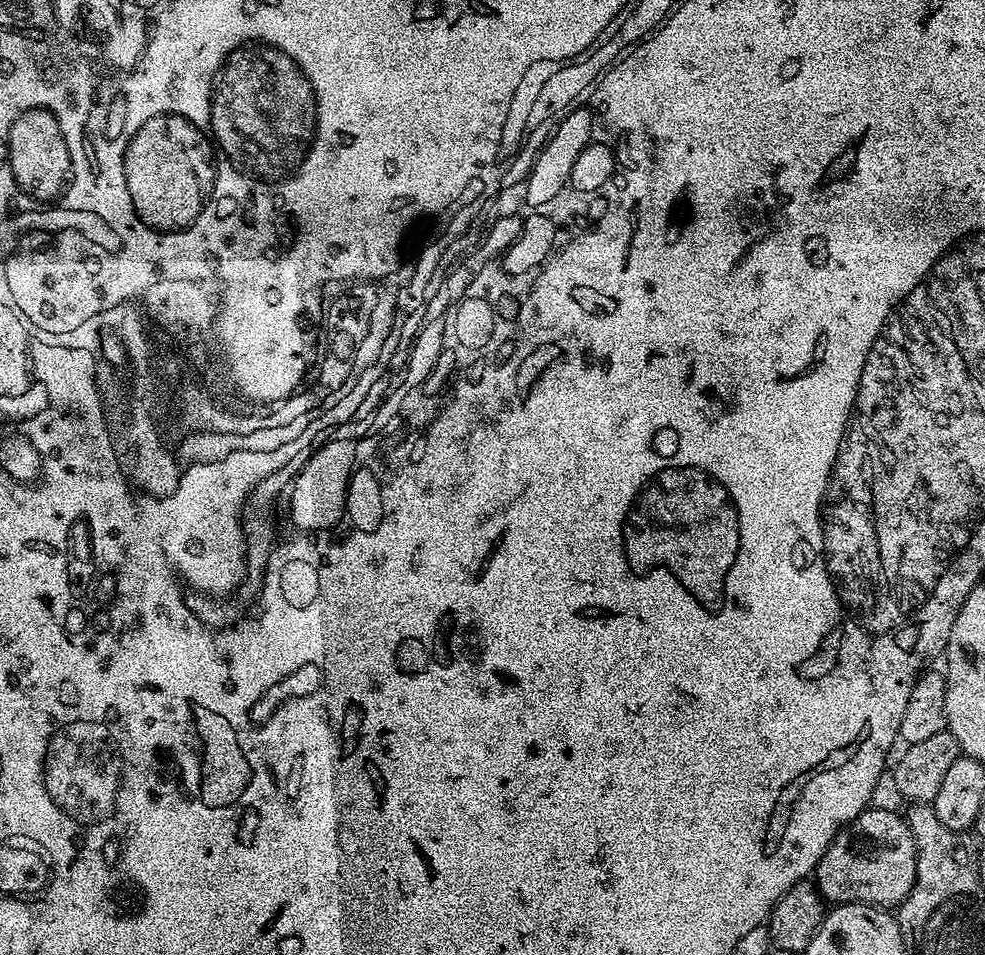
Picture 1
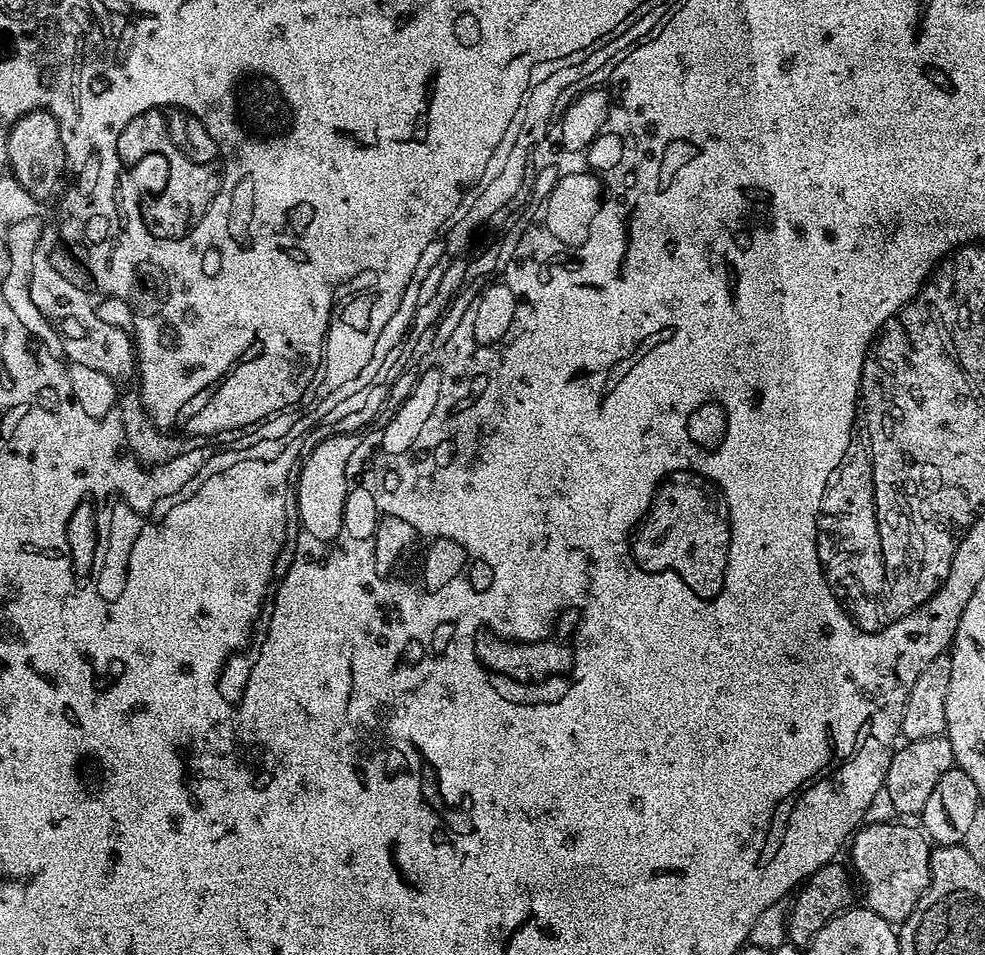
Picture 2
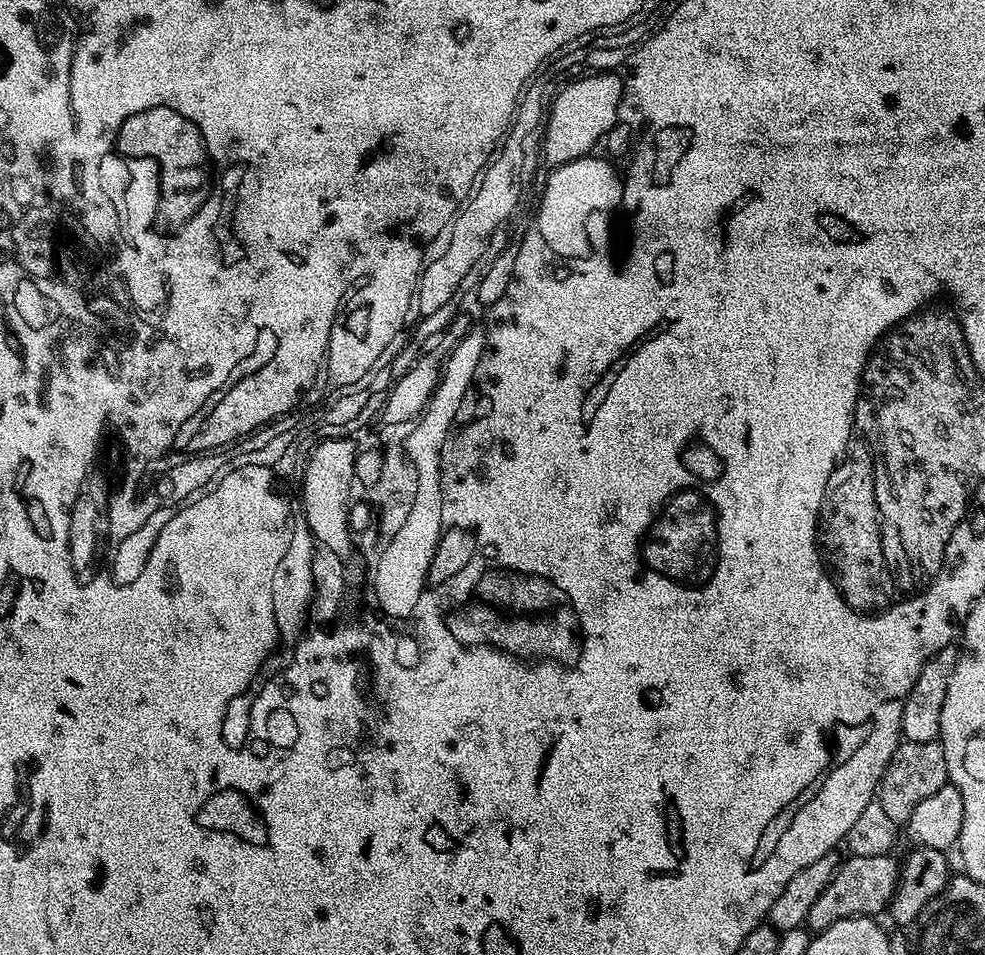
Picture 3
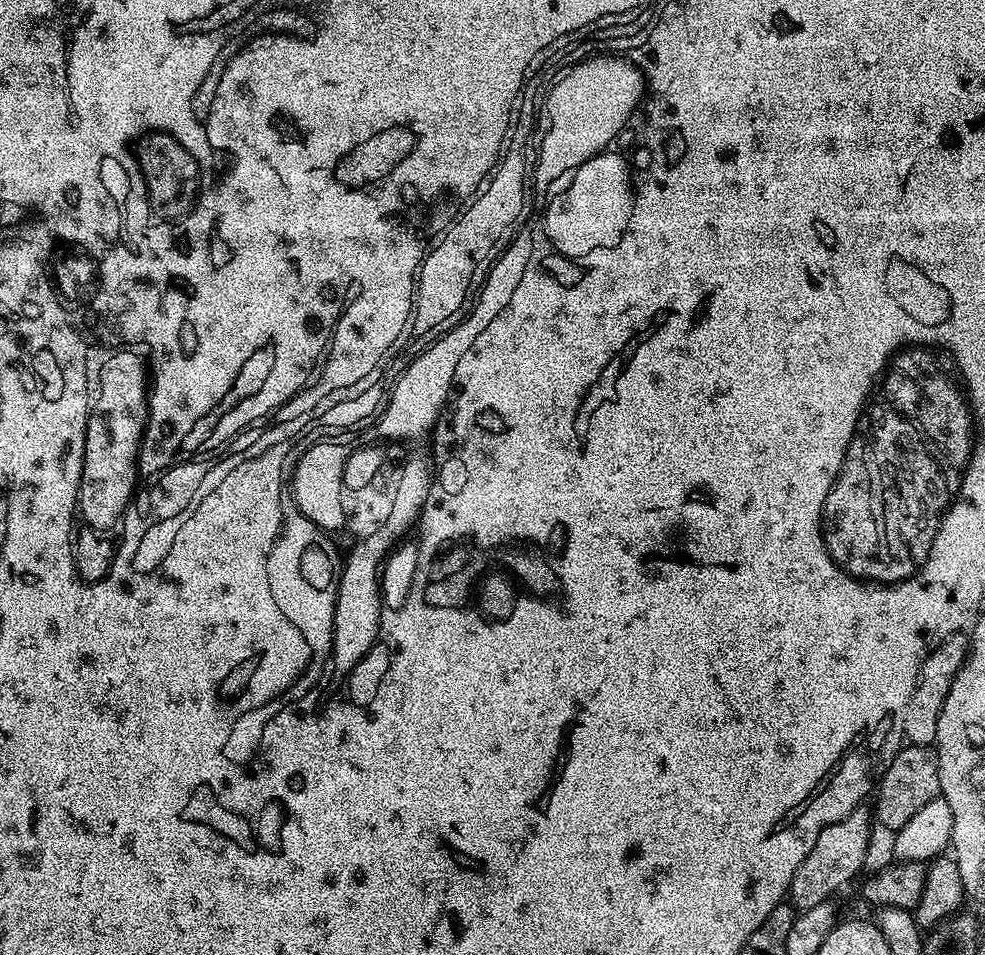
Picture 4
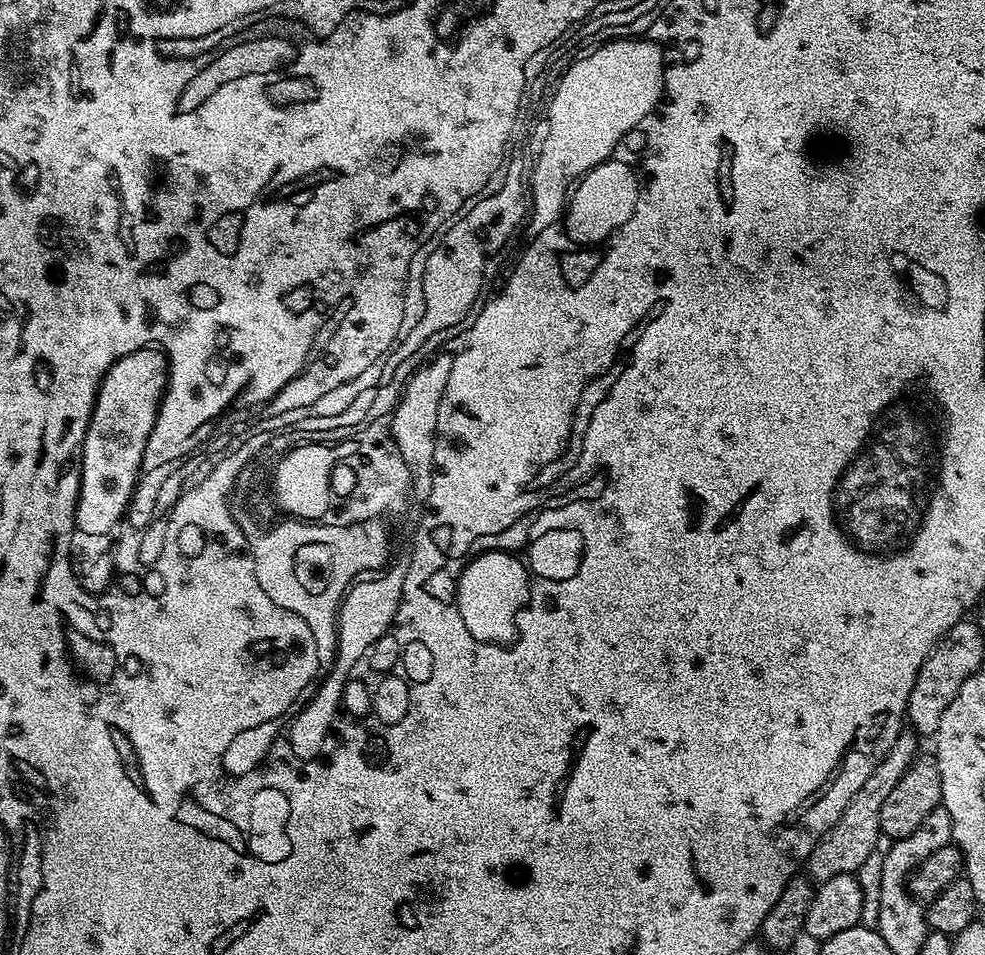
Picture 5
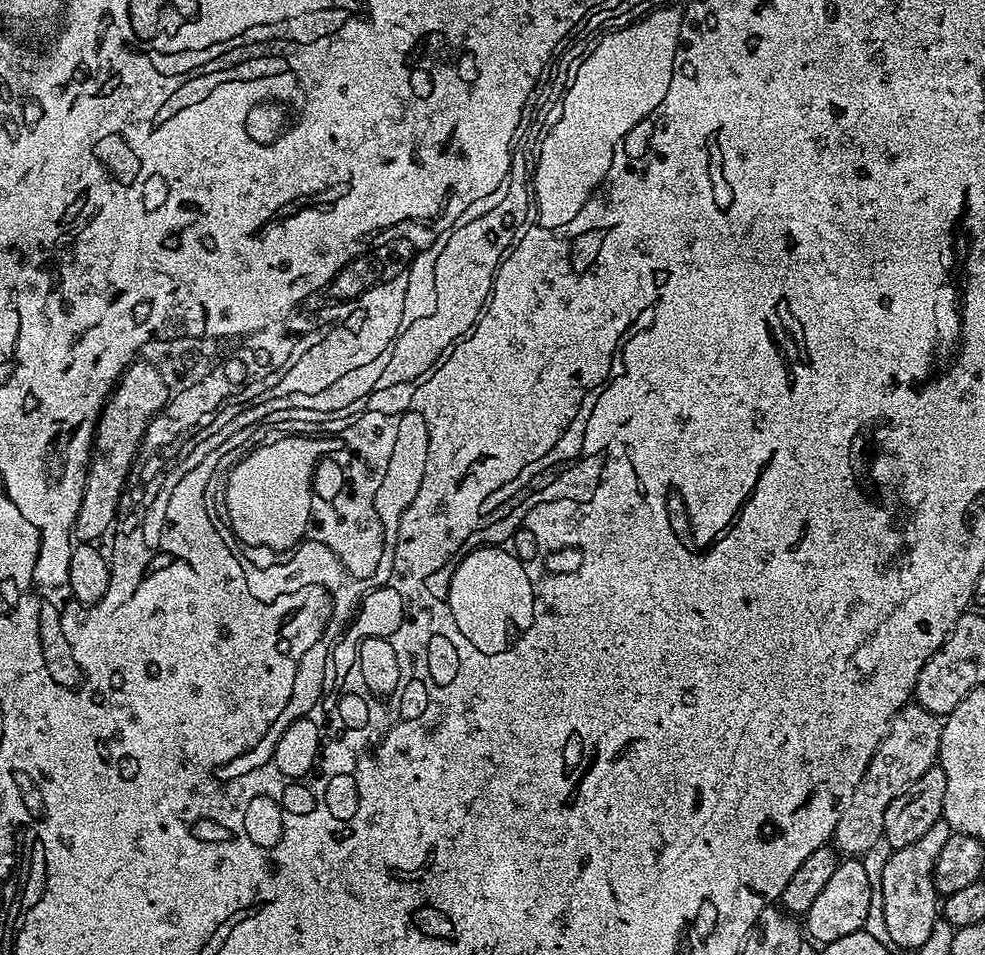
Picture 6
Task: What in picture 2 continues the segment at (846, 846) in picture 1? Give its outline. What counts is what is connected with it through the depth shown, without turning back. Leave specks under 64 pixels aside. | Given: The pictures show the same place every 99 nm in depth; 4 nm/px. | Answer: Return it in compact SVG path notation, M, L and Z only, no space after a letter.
M908 822L898 823L865 823L856 829L850 840L851 867L858 877L859 887L860 884L864 887L863 903L878 914L878 918L886 918L886 922L893 926L910 918L914 906L918 906L918 898L922 898L928 889L932 857L930 841L923 831L919 827L911 828Z

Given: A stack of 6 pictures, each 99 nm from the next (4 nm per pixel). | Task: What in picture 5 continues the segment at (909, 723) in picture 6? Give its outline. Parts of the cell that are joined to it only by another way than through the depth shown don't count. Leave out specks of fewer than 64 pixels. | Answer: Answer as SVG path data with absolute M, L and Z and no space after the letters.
M901 731L900 736L894 742L894 746L886 754L884 761L862 782L862 790L850 798L850 806L842 810L842 818L830 826L830 830L817 844L806 861L806 872L813 881L819 882L838 878L838 874L856 874L862 862L866 861L875 843L882 835L880 830L880 811L882 802L890 795L890 790L898 786L898 778L906 774L906 770L912 765L918 755L916 749L917 737L911 731Z

